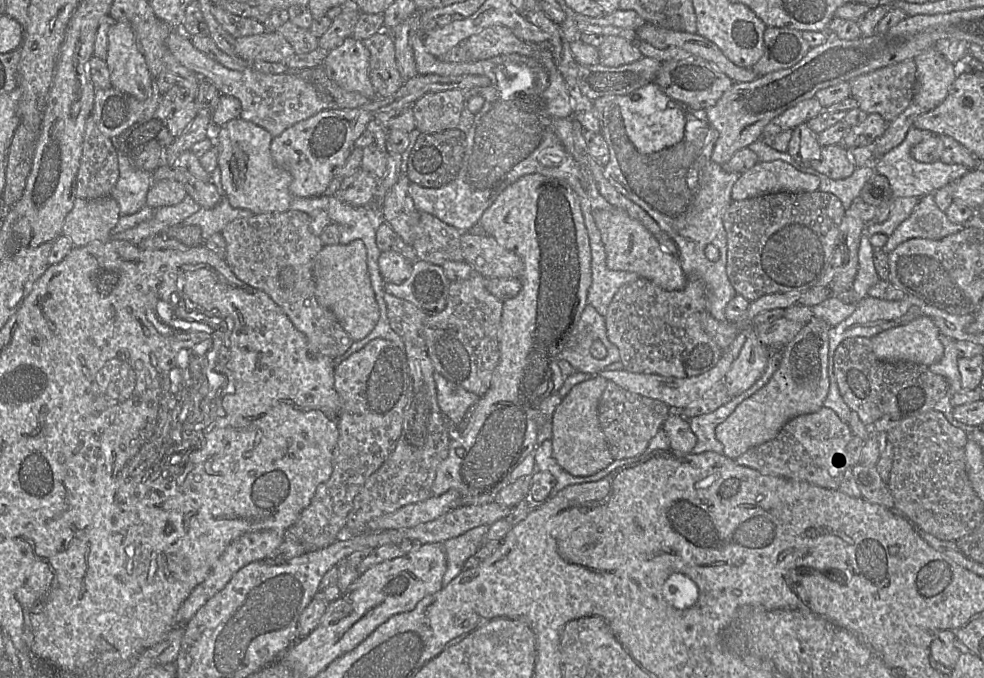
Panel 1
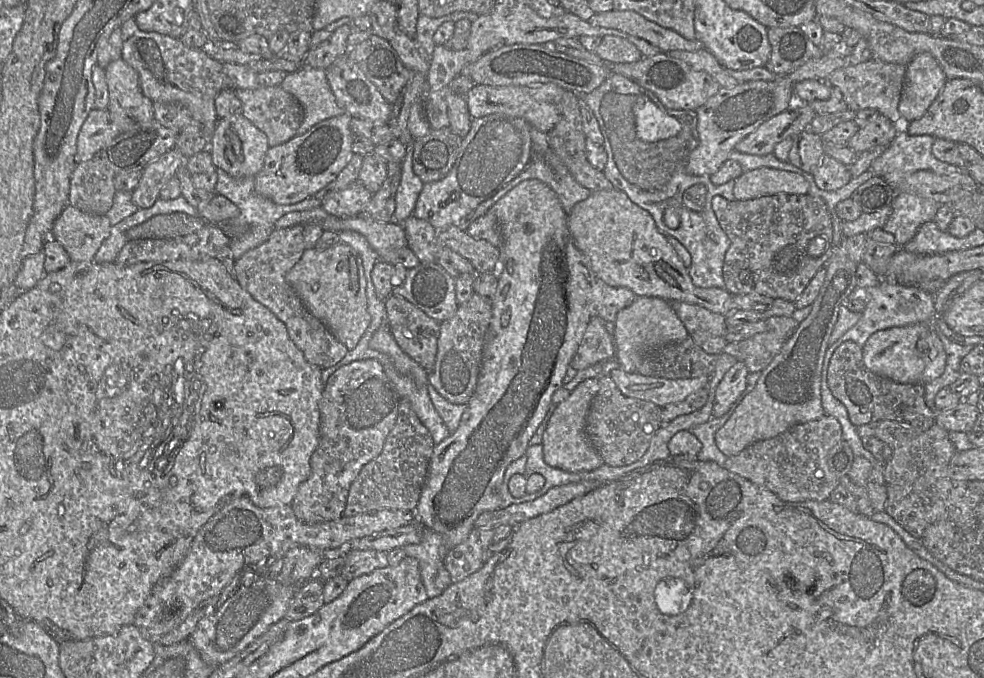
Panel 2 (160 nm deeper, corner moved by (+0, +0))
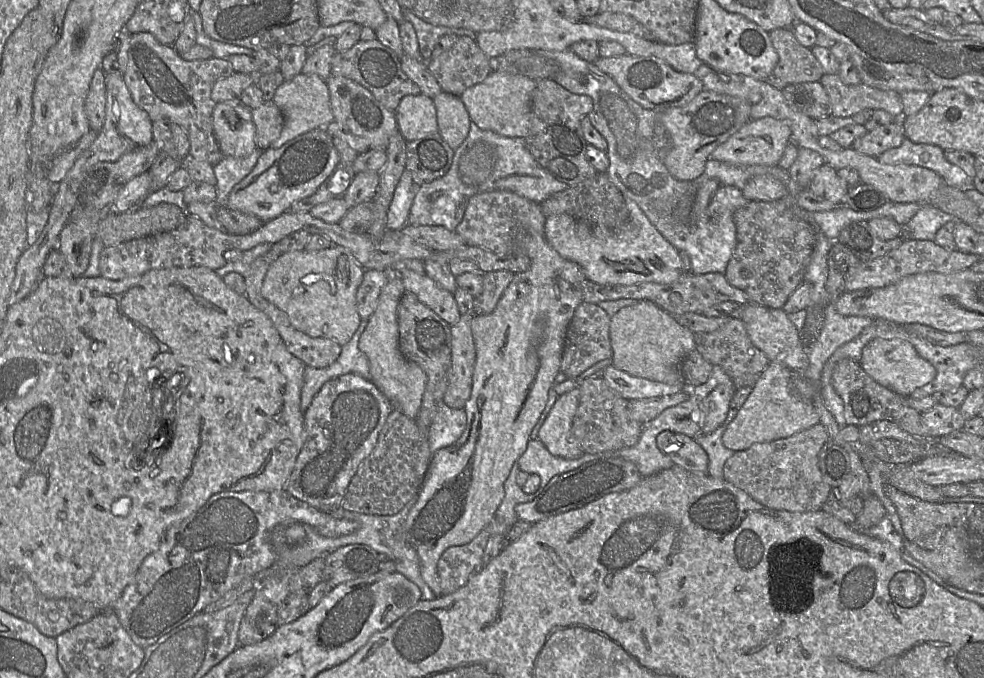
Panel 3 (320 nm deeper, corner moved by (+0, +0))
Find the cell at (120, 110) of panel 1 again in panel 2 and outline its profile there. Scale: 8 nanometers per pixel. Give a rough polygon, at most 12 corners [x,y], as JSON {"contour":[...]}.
{"contour":[[93,108],[77,137],[75,163],[92,159],[119,131]]}

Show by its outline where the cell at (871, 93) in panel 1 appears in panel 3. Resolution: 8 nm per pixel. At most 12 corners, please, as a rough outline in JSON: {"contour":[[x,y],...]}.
{"contour":[[838,74],[820,79],[832,115],[882,109],[903,121],[901,94]]}

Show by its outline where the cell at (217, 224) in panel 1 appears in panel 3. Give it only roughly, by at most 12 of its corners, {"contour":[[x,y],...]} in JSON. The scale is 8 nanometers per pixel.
{"contour":[[262,151],[226,156],[213,166],[216,205],[227,205],[231,190],[253,170]]}

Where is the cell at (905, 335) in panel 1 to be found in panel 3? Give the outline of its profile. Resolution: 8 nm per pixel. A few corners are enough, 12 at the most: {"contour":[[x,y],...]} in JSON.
{"contour":[[899,338],[871,340],[860,365],[903,397],[936,369]]}

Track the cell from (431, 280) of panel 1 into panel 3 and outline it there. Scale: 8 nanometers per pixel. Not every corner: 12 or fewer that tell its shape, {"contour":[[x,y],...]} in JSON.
{"contour":[[402,271],[405,291],[453,326],[461,317],[454,294],[426,273]]}

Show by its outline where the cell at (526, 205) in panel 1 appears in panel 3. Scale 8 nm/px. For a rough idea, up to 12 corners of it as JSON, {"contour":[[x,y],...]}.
{"contour":[[545,235],[471,322],[460,438],[400,539],[437,564],[495,517],[560,372],[581,267]]}

